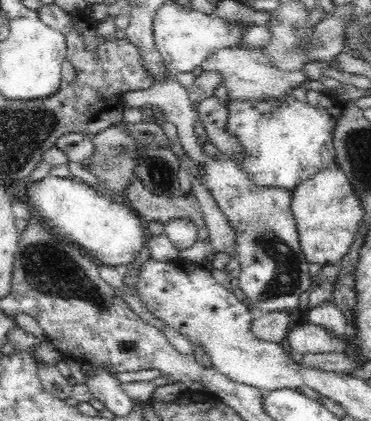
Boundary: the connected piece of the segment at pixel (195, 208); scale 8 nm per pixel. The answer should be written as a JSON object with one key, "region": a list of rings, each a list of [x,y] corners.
{"region":[[[134,178],[124,198],[145,223],[155,220],[164,224],[174,218],[187,218],[196,225],[200,236],[208,236],[202,205],[194,196],[158,196],[146,188],[140,179]]]}

